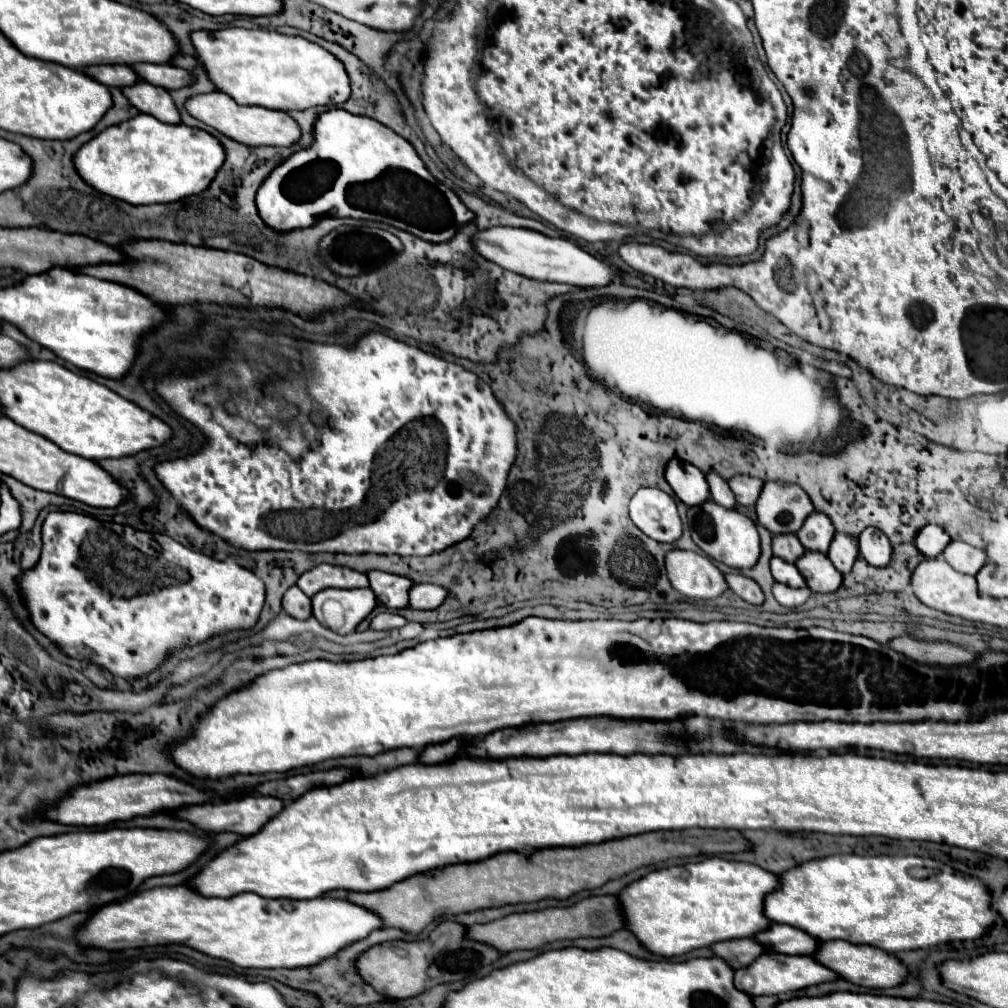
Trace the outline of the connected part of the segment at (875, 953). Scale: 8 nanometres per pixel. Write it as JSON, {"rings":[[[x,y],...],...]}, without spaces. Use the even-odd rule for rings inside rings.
{"rings":[[[831,940],[831,942],[821,942],[821,948],[815,952],[815,960],[837,972],[841,978],[865,986],[865,988],[893,988],[901,986],[907,976],[909,968],[893,954],[881,952],[879,948],[869,948],[865,944],[845,944],[845,940]]]}

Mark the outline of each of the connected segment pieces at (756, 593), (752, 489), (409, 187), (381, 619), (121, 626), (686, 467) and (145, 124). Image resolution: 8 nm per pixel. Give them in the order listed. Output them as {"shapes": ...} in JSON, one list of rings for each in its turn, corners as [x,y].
{"shapes":[[[[727,574],[725,576],[729,588],[743,600],[751,602],[751,604],[761,604],[763,602],[763,592],[759,588],[759,584],[751,578],[745,578],[741,574]]],[[[733,476],[729,480],[729,488],[733,490],[739,506],[755,506],[761,486],[763,486],[761,480],[755,480],[749,476]]],[[[341,108],[321,114],[315,122],[315,142],[307,150],[299,150],[289,156],[275,172],[267,176],[257,192],[257,210],[261,220],[275,232],[293,232],[297,228],[311,228],[319,218],[331,210],[339,210],[339,218],[361,218],[391,224],[399,230],[417,234],[419,238],[441,244],[449,242],[459,228],[475,220],[475,214],[463,204],[463,200],[445,184],[441,184],[427,170],[417,150],[409,140],[395,134],[381,122],[345,112]]],[[[381,612],[371,620],[371,628],[373,630],[393,630],[393,628],[401,628],[405,626],[405,618],[401,618],[399,614],[393,612]]],[[[49,512],[43,524],[43,550],[41,550],[41,560],[37,562],[37,568],[31,568],[29,572],[21,572],[17,576],[17,588],[23,598],[23,604],[29,610],[29,618],[33,626],[45,634],[51,642],[59,646],[59,650],[77,660],[87,660],[95,666],[101,666],[109,670],[113,676],[125,678],[125,680],[137,680],[143,678],[155,670],[161,668],[161,664],[167,662],[167,658],[179,650],[185,648],[195,648],[209,638],[215,638],[219,634],[227,634],[233,630],[251,630],[265,604],[265,582],[253,574],[251,570],[235,564],[235,562],[219,562],[203,552],[191,550],[173,538],[165,534],[155,534],[155,532],[141,532],[131,526],[121,526],[121,540],[125,544],[135,546],[147,556],[161,556],[181,568],[185,568],[191,578],[185,584],[169,586],[151,594],[143,596],[133,596],[125,598],[111,596],[105,593],[101,584],[91,584],[85,580],[85,576],[77,568],[79,560],[79,546],[85,540],[85,536],[99,525],[99,521],[92,516],[78,514],[77,512]]],[[[671,460],[665,470],[665,478],[679,500],[687,506],[697,506],[709,500],[709,484],[705,474],[689,462]]],[[[137,114],[127,122],[103,130],[75,154],[75,168],[83,180],[87,180],[87,184],[129,204],[175,202],[191,194],[201,194],[215,180],[223,162],[225,148],[213,134],[199,128],[189,128],[185,124],[165,124],[149,114]]]]}

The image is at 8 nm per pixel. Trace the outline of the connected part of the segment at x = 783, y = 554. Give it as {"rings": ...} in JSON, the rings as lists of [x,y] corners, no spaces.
{"rings":[[[779,534],[773,536],[773,554],[787,562],[797,562],[805,554],[805,548],[795,534]]]}

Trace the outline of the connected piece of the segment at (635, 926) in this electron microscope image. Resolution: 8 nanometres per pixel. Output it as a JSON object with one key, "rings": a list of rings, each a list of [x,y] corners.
{"rings":[[[707,858],[697,864],[649,872],[645,878],[619,892],[617,898],[623,904],[627,928],[651,952],[671,958],[767,930],[771,924],[765,922],[761,908],[765,906],[765,896],[769,896],[773,888],[777,888],[777,874],[767,872],[761,866]]]}

